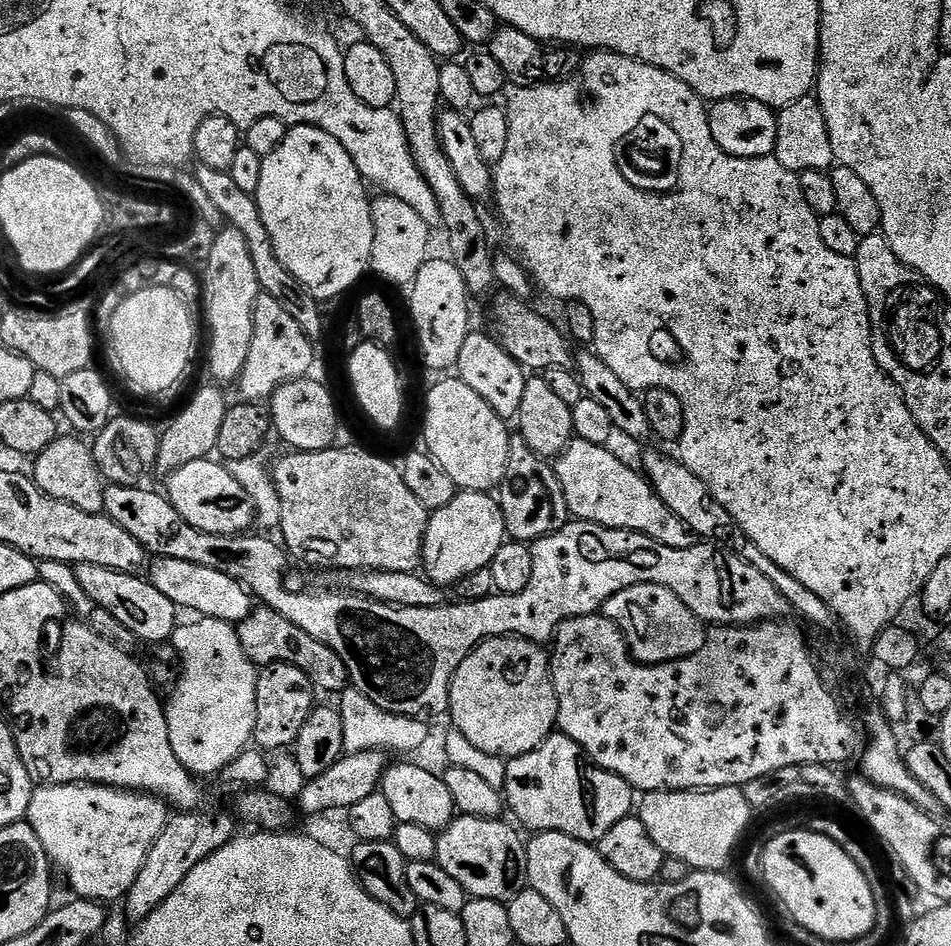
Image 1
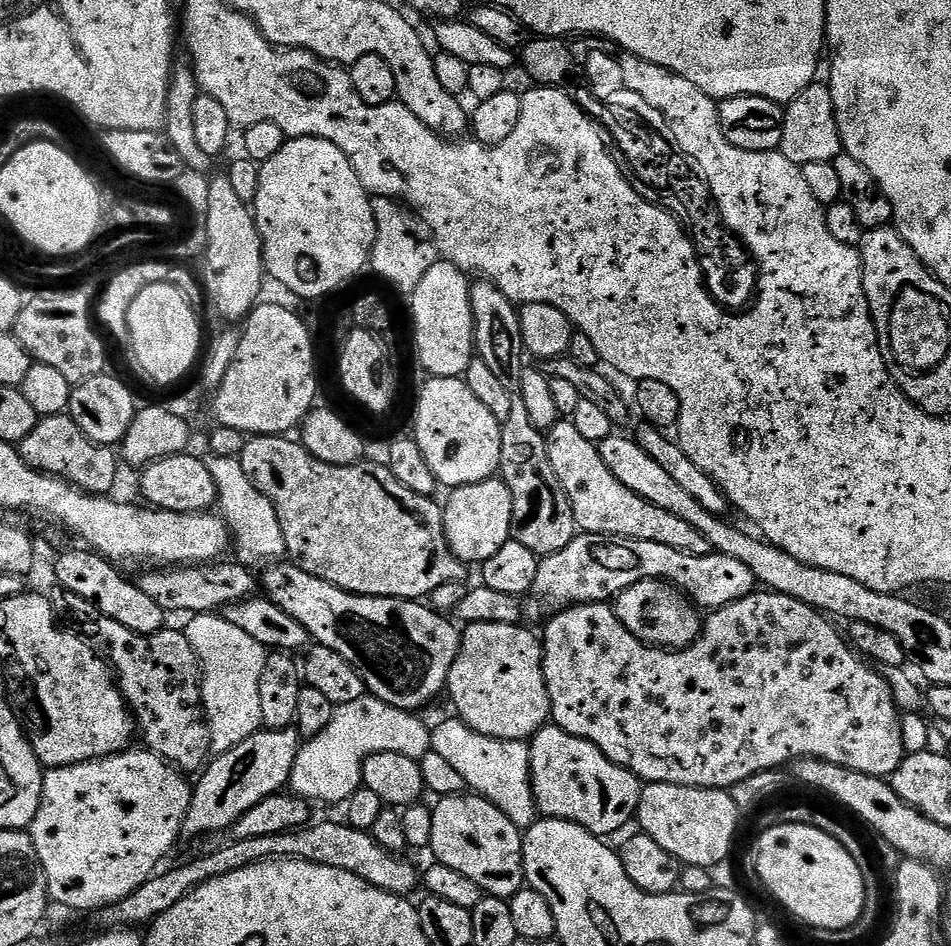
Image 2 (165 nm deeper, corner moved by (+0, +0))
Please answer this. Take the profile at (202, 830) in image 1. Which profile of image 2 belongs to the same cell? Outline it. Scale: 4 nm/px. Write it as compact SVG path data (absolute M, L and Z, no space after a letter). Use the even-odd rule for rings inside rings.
M295 727L273 728L255 732L238 746L221 751L217 755L220 757L216 761L213 759L199 773L200 781L195 781L190 810L184 819L183 835L187 837L208 836L211 832L227 833L232 823L246 814L246 810L287 789L301 743L302 737Z

